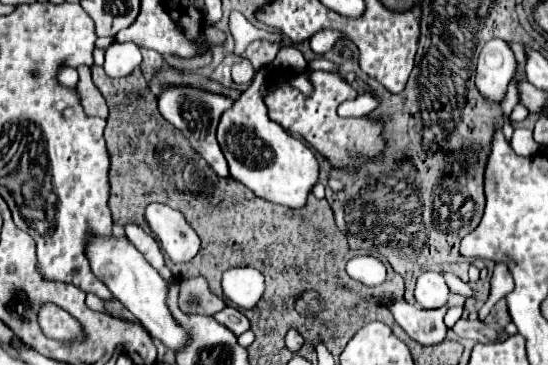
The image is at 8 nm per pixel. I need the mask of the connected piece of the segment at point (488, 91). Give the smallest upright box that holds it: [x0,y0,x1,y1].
[475,40,517,106]

